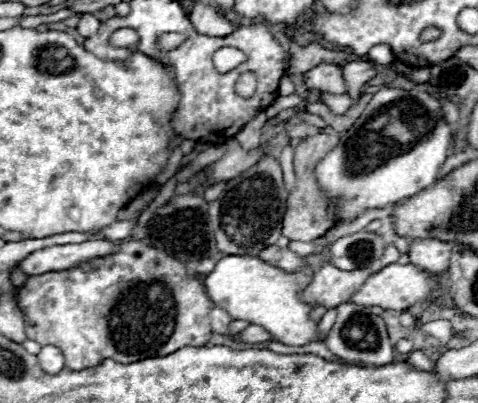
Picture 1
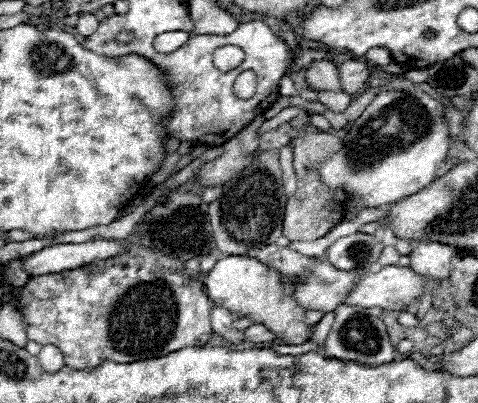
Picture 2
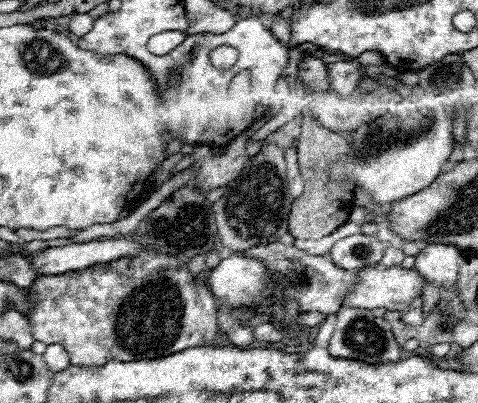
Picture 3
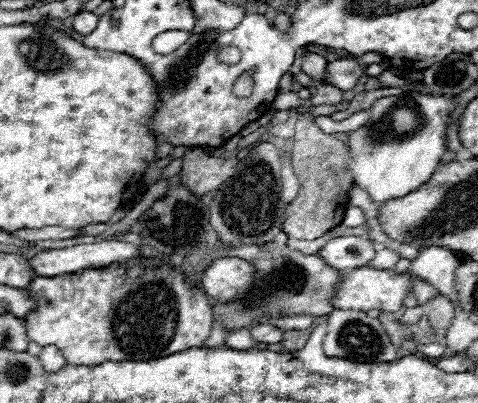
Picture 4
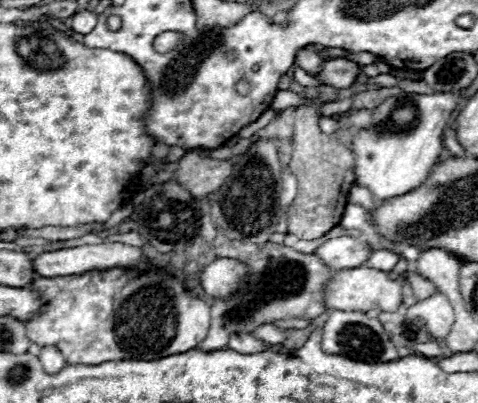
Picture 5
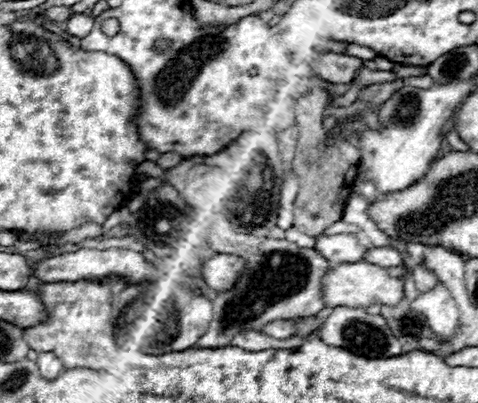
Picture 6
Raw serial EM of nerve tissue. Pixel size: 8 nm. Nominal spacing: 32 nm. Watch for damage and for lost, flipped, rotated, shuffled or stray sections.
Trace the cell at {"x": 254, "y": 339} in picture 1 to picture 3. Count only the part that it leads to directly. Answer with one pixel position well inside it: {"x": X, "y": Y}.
{"x": 266, "y": 333}

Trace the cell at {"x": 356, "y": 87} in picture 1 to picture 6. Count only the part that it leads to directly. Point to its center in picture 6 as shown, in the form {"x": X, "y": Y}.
{"x": 334, "y": 68}

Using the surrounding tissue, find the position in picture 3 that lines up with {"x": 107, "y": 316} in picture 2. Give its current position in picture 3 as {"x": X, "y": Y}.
{"x": 112, "y": 315}

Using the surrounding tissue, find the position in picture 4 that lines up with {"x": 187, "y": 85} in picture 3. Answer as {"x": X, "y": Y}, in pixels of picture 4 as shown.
{"x": 192, "y": 83}

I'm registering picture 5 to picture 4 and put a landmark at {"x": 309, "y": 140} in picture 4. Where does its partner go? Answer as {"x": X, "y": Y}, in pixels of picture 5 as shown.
{"x": 309, "y": 140}

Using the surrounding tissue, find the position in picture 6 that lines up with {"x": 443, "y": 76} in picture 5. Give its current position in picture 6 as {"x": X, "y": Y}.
{"x": 446, "y": 71}

